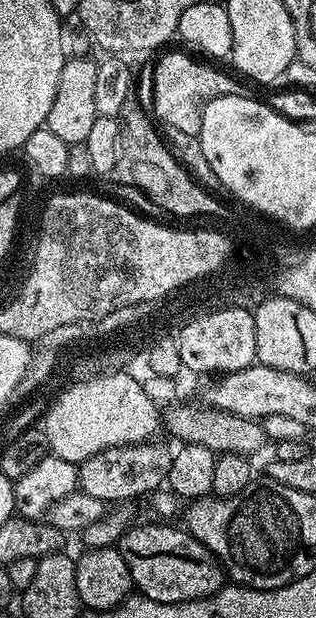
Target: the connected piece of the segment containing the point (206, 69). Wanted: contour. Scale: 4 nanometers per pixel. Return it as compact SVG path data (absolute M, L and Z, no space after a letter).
M193 53L190 54L166 54L155 64L152 114L159 123L162 121L163 127L171 126L177 131L188 133L189 136L198 137L206 105L225 94L239 93L240 87L238 87L239 79L233 73L225 74L224 71L214 67L217 65L199 60Z

